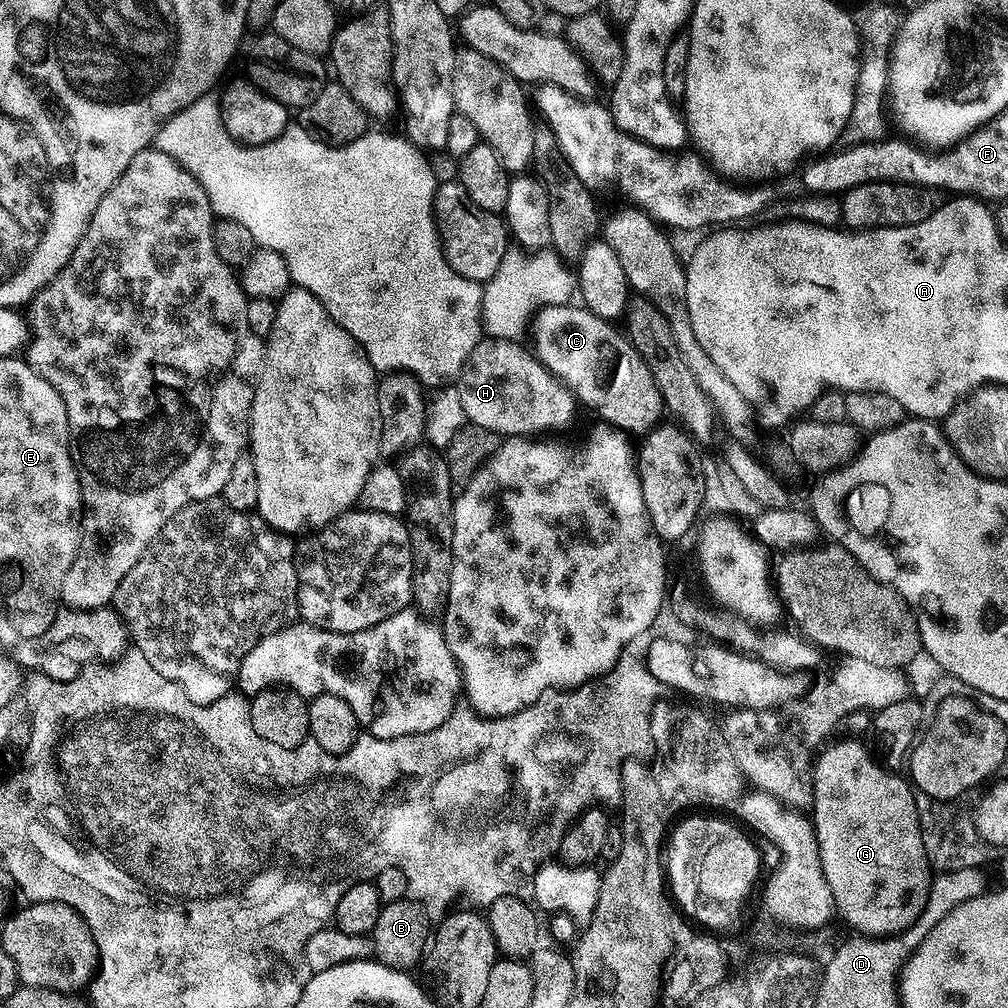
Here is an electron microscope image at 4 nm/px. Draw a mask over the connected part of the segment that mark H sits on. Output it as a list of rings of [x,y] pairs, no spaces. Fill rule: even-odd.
[[[482,338],[464,363],[464,370],[458,377],[458,389],[467,423],[494,431],[501,438],[536,438],[542,434],[539,432],[556,432],[575,418],[578,409],[578,401],[567,386],[547,372],[535,355],[524,350],[516,340]]]

